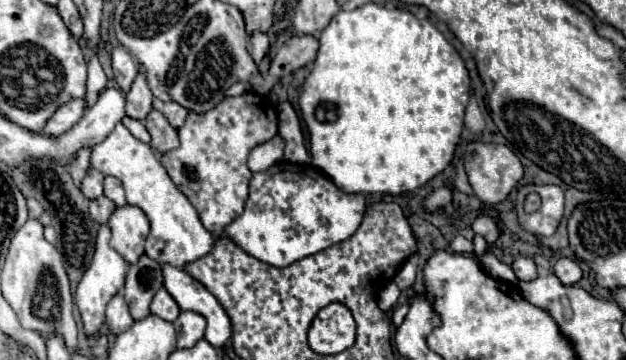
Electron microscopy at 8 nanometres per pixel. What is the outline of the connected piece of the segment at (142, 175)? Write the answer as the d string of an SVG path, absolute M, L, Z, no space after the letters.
M118 124L116 130L104 142L92 148L92 168L100 170L104 176L118 178L126 190L128 204L138 206L150 220L150 234L146 238L148 258L154 258L160 264L184 268L186 264L210 254L216 236L202 226L196 208L174 186L164 166L158 162L154 150L134 138L126 126Z

